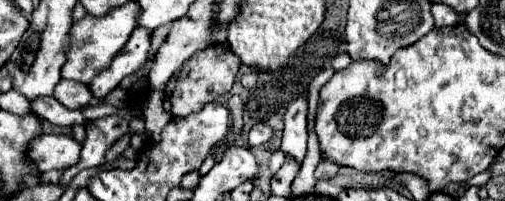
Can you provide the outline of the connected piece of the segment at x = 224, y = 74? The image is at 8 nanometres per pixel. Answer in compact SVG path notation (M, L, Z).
M227 42L213 44L205 50L195 52L191 58L183 62L183 66L173 74L173 78L165 86L165 100L171 102L171 114L173 116L189 116L191 112L199 112L205 104L213 102L217 96L229 94L235 74L241 66L241 60L229 50Z

